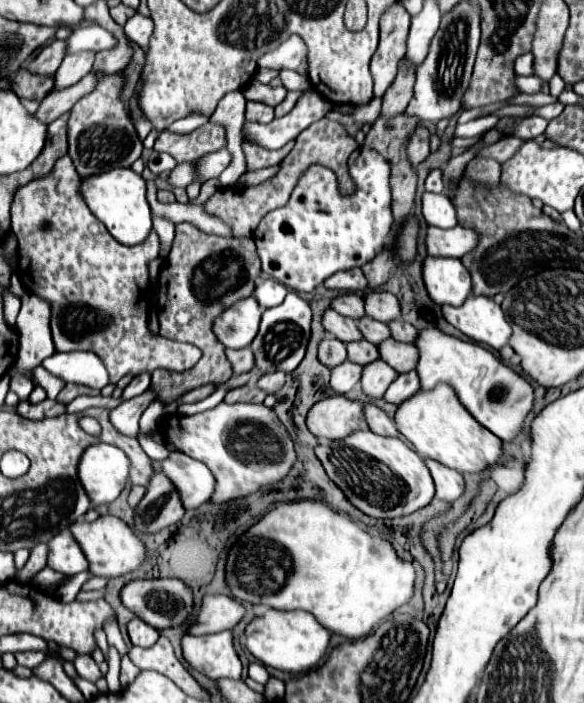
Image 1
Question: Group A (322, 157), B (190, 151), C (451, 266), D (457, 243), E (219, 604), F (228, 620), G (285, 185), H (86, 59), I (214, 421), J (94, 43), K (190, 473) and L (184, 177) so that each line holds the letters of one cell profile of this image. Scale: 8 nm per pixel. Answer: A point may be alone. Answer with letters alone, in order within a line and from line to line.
A G
B
C
D
E F
H
I
J
K
L

